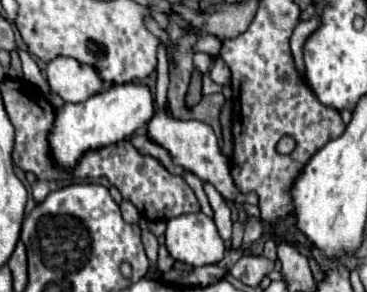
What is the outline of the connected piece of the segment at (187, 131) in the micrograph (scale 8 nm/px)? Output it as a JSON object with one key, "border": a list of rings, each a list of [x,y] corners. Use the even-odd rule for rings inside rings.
{"border":[[[162,41],[158,43],[158,65],[156,65],[157,82],[156,82],[156,103],[158,106],[158,112],[148,123],[148,139],[160,147],[164,147],[170,155],[172,155],[172,161],[180,167],[184,167],[186,171],[194,173],[196,177],[200,177],[202,181],[214,185],[218,189],[218,193],[228,199],[228,201],[238,201],[240,204],[250,203],[257,205],[258,196],[256,193],[251,192],[246,195],[240,195],[238,189],[234,187],[232,183],[232,175],[230,175],[230,167],[228,167],[228,159],[222,155],[220,147],[218,147],[218,141],[216,141],[216,135],[212,131],[212,127],[208,127],[206,123],[202,121],[178,121],[174,117],[168,117],[166,115],[166,102],[168,83],[170,83],[170,61],[168,61],[168,55],[166,55],[166,49],[162,45]]]}

